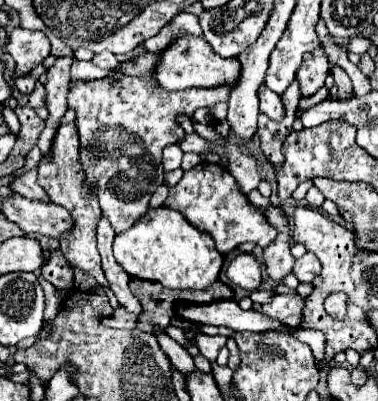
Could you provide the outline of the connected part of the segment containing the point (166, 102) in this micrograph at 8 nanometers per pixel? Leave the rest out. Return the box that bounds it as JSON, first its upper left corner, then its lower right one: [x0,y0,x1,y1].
[68,71,232,233]

